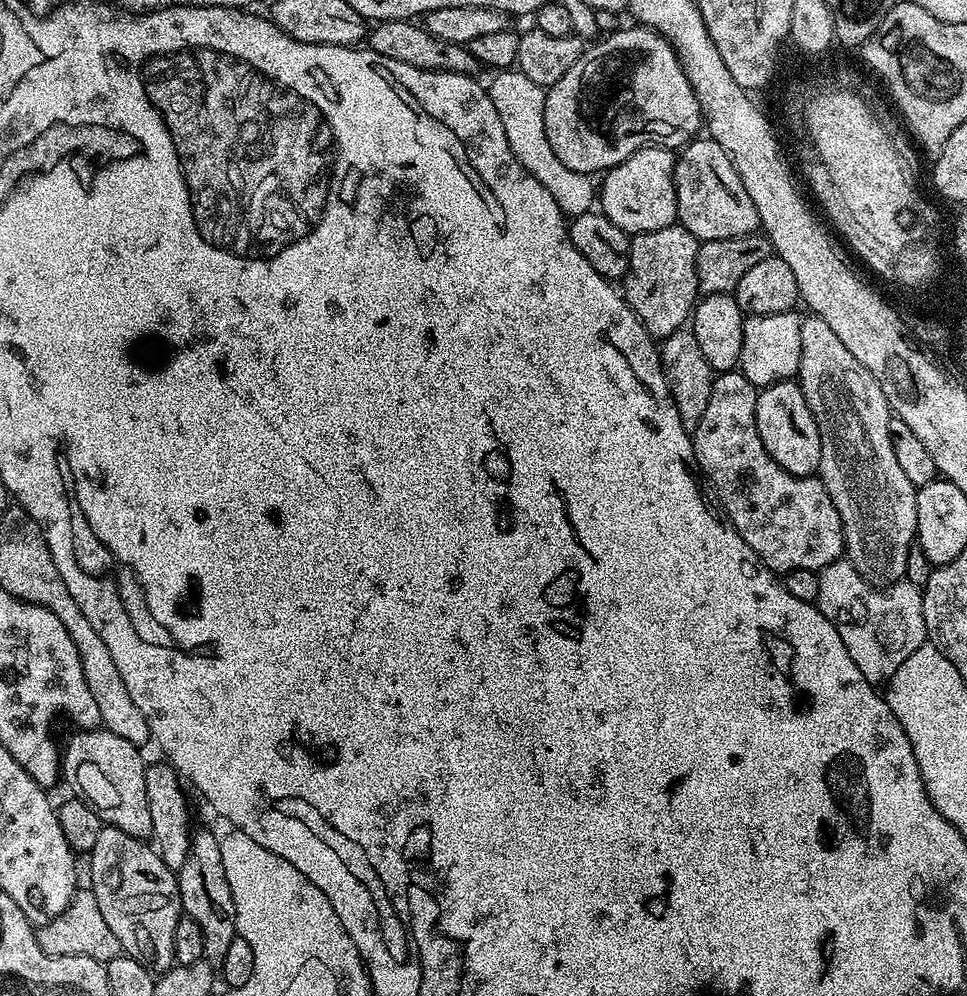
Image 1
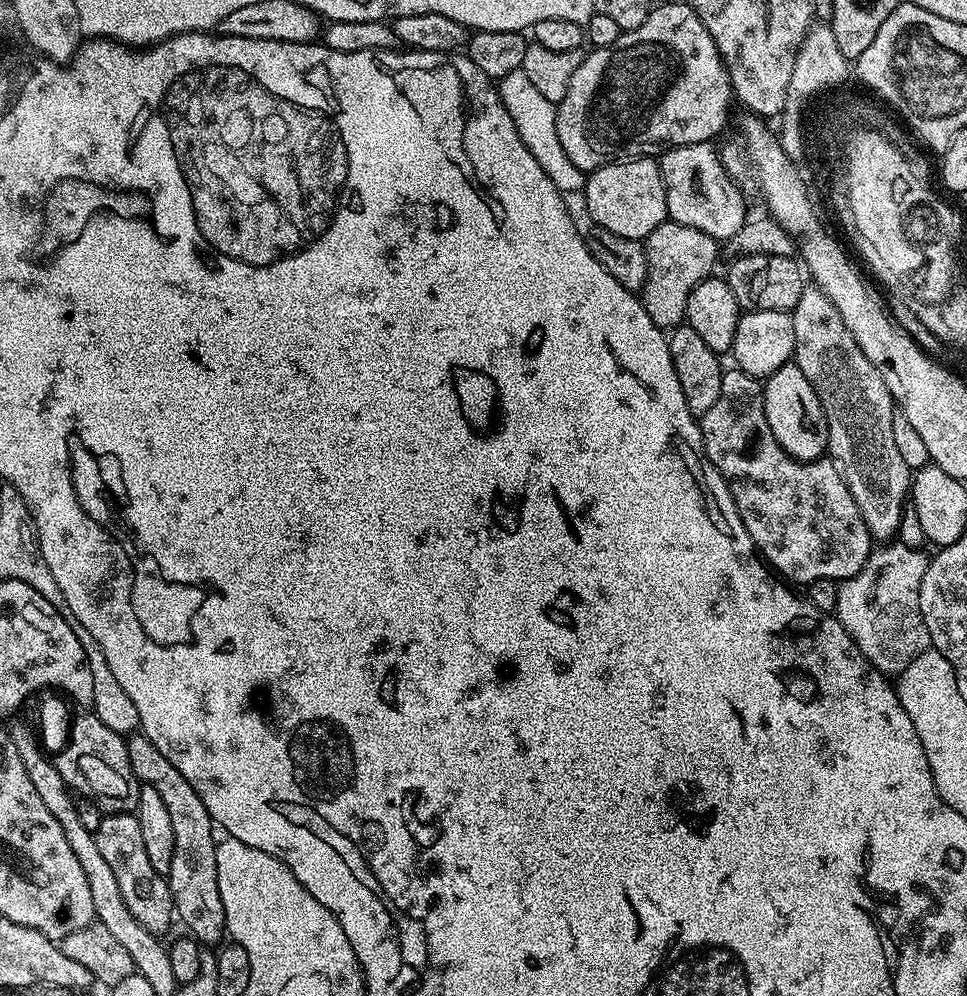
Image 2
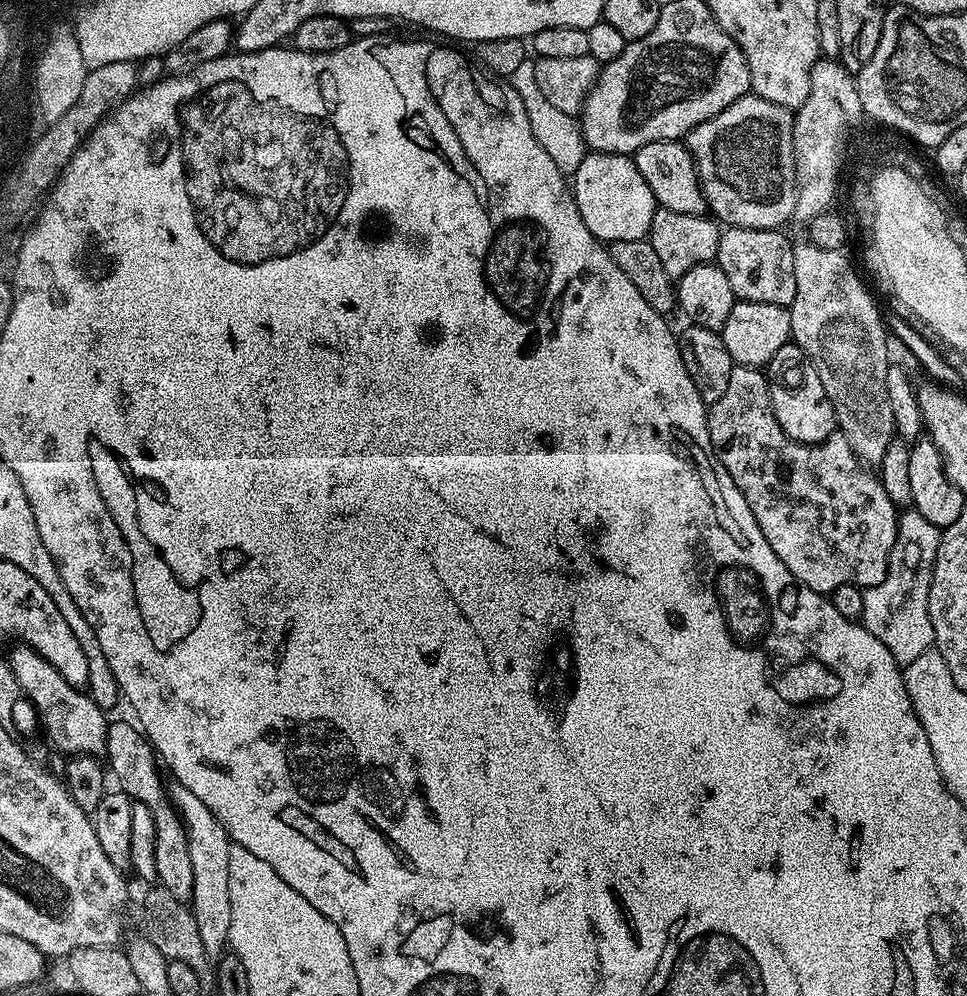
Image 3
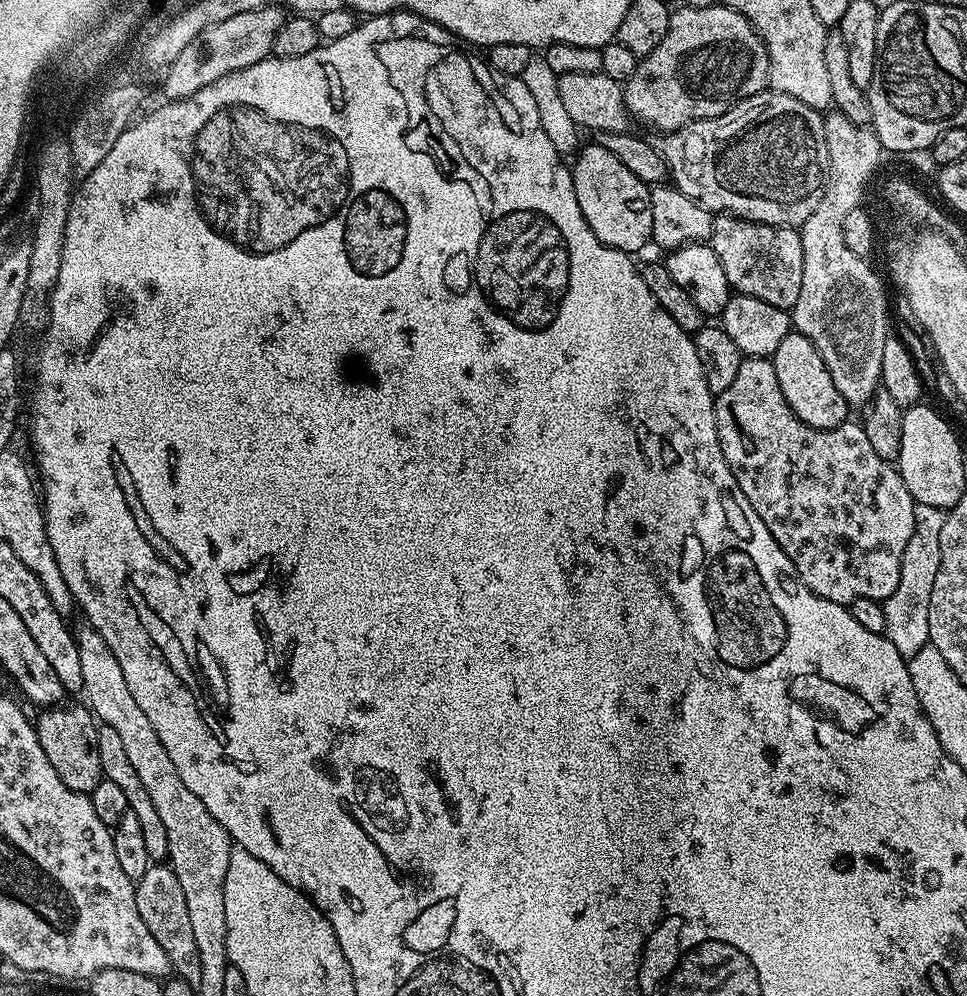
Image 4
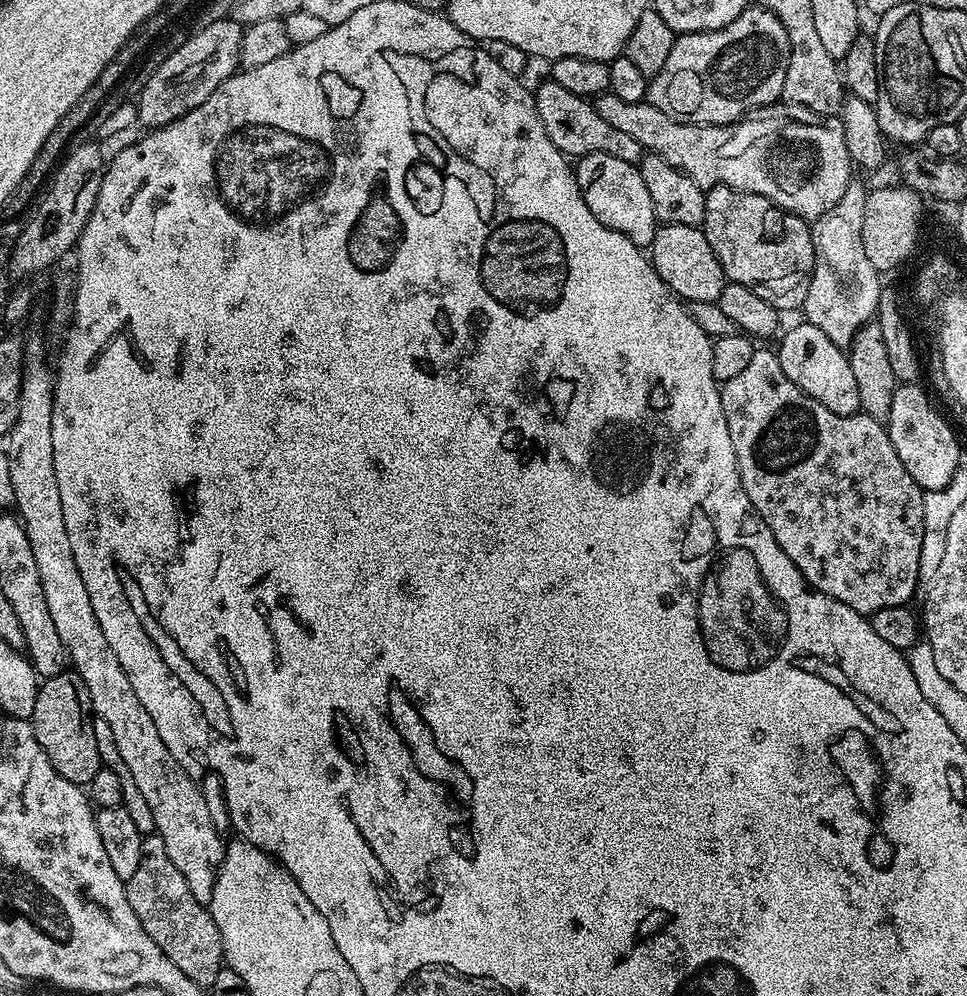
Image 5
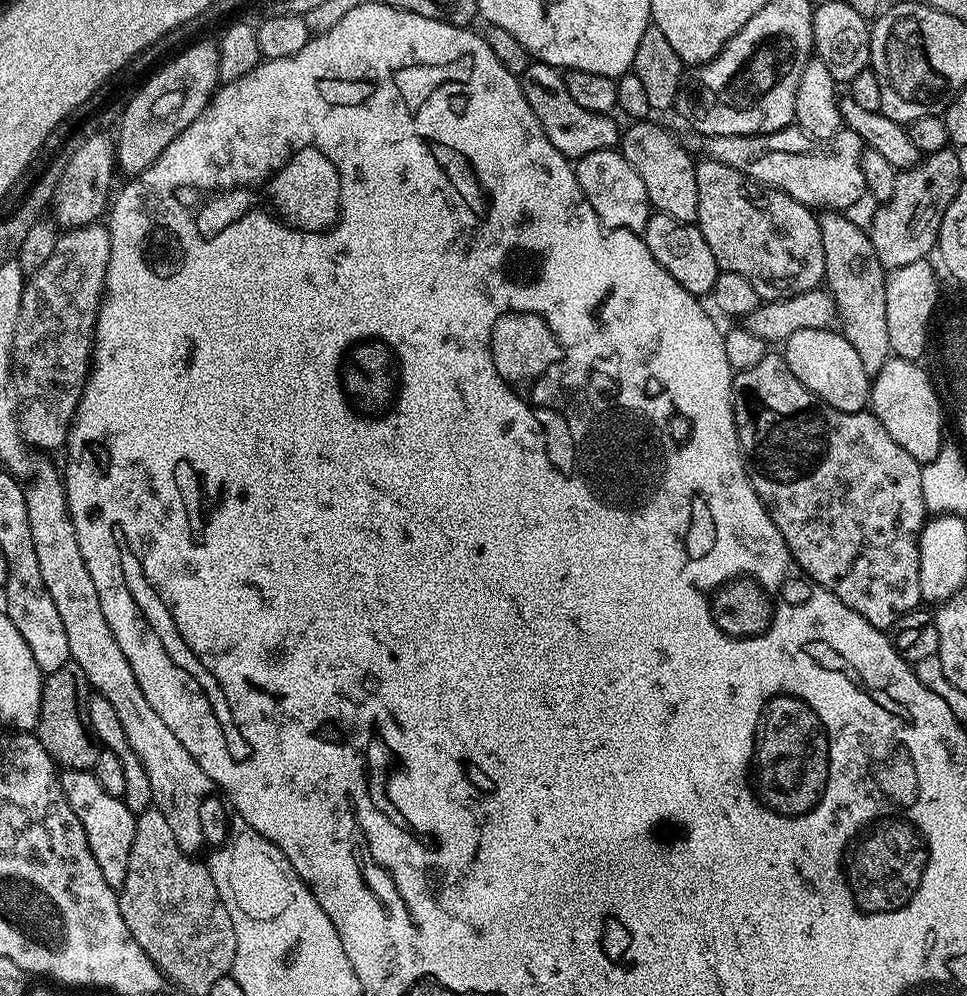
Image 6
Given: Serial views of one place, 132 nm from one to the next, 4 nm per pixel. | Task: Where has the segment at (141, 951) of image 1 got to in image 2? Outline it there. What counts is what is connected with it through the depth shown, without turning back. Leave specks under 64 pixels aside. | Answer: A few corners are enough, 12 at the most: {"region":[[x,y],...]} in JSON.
{"region":[[131,812],[100,817],[98,851],[130,914],[150,932],[174,924],[165,873],[146,858]]}

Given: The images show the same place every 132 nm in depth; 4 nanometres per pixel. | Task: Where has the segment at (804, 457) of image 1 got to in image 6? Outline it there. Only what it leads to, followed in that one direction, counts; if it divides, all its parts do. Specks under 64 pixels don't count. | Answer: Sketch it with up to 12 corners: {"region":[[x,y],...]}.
{"region":[[832,328],[783,341],[790,374],[843,412],[869,407],[872,380]]}

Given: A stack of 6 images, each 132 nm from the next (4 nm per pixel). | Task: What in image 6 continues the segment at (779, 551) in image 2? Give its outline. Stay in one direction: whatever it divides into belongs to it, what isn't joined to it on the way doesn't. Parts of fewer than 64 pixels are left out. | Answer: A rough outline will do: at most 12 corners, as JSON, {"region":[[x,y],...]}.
{"region":[[783,355],[732,378],[788,552],[870,626],[921,607],[917,460]]}

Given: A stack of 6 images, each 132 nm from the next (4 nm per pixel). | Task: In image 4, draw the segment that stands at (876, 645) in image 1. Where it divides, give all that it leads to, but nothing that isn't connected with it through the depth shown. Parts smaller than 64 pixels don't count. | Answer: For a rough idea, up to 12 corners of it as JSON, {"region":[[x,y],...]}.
{"region":[[917,504],[887,636],[910,657],[930,643],[930,590],[945,509]]}

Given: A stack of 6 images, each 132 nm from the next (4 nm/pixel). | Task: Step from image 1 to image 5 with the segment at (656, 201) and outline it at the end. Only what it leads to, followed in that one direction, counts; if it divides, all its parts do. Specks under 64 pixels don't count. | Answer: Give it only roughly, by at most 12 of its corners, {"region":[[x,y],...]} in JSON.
{"region":[[579,157],[590,214],[647,249],[658,221],[639,167]]}

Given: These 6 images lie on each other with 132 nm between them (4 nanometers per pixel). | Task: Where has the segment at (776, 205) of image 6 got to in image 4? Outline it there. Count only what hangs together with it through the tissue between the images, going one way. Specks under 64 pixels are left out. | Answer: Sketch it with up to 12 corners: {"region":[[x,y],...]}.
{"region":[[720,214],[710,243],[733,293],[785,310],[802,290],[795,227]]}

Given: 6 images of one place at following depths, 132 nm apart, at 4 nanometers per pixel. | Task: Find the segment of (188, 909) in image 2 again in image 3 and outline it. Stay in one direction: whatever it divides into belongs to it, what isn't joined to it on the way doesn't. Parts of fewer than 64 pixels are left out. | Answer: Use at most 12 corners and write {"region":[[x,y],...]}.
{"region":[[131,719],[109,723],[115,787],[154,814],[159,887],[191,901],[194,869],[152,743]]}

